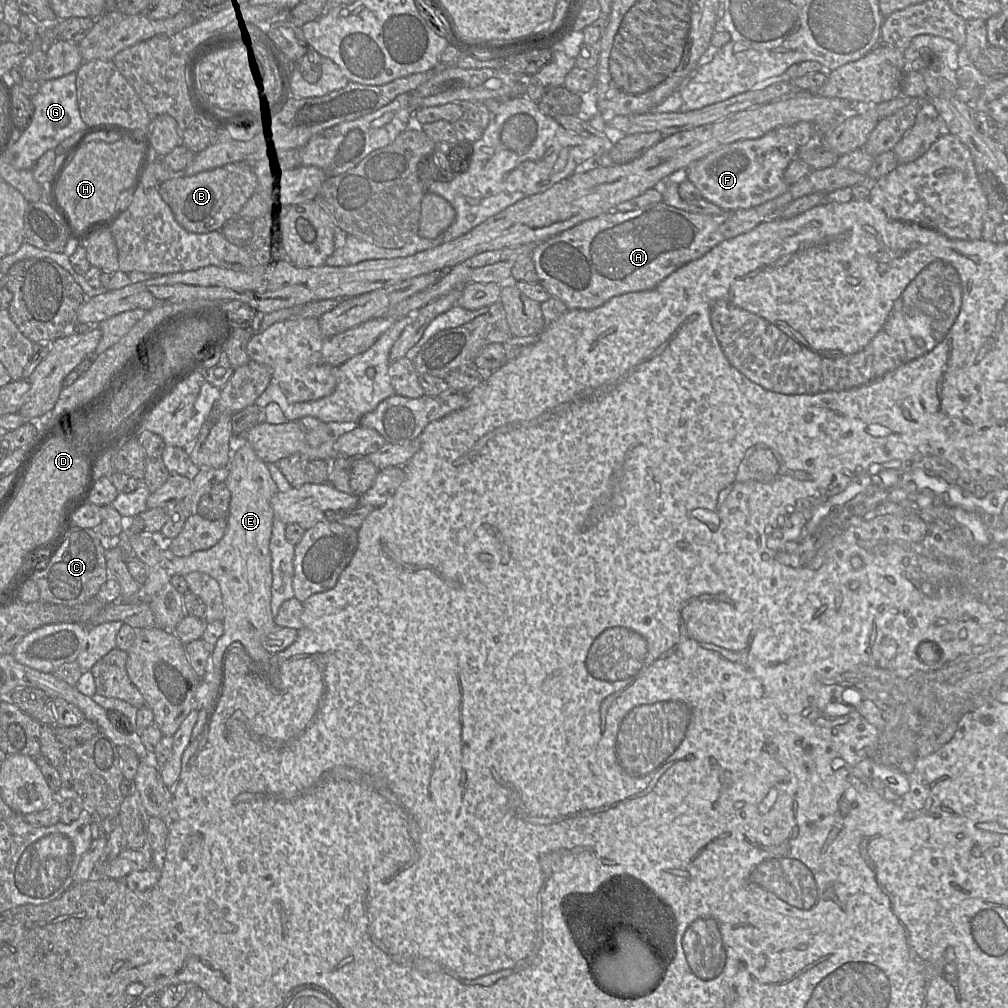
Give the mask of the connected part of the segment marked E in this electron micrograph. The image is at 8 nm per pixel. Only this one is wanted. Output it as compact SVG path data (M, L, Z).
M236 439L236 442L225 481L231 493L231 502L224 536L213 547L183 557L175 555L168 547L168 542L161 543L161 557L171 576L201 572L217 580L220 585L225 608L224 633L208 659L203 676L203 680L208 684L208 694L200 700L196 708L198 712L205 708L207 719L221 689L225 649L233 642L240 642L252 661L265 663L272 654L263 648L262 640L277 626L271 612L273 577L269 544L274 520L271 499L279 490L267 463L256 455L246 441Z

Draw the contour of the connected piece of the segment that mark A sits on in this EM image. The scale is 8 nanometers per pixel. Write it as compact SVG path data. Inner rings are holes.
M832 165L812 170L806 177L791 185L785 193L763 204L750 209L723 211L718 215L687 212L669 206L663 201L629 212L610 210L537 243L531 253L531 258L539 278L538 282L552 297L560 299L569 310L592 310L602 306L613 297L654 289L674 271L701 258L719 243L747 233L764 221L778 218L779 213L795 199L816 192L828 194L866 181L866 178L867 176L852 170Z

